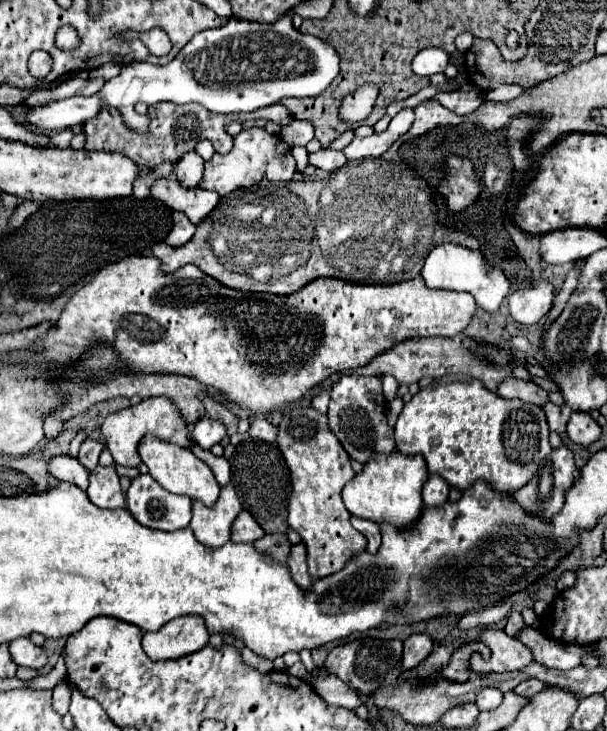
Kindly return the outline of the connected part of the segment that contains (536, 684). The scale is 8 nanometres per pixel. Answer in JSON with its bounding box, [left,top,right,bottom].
[514,679,546,697]

